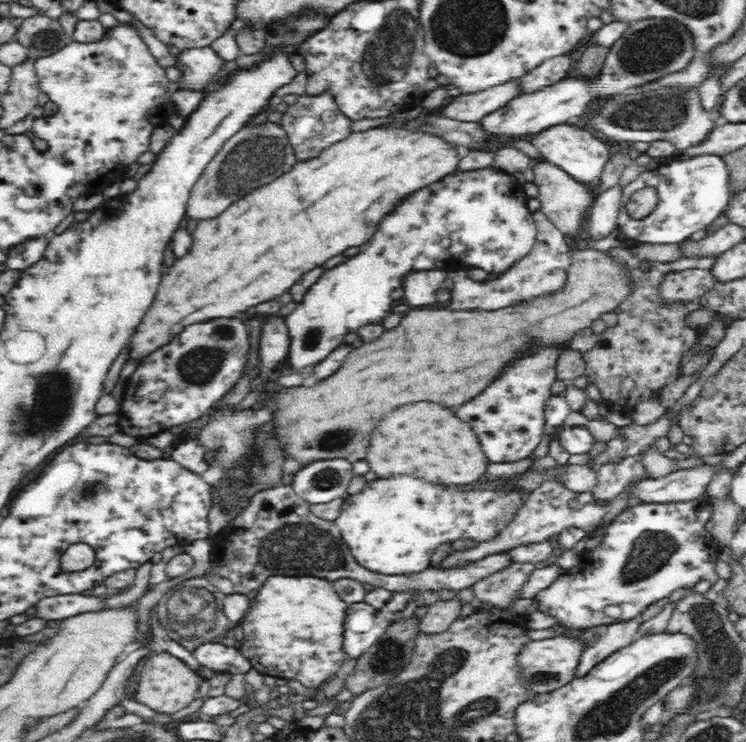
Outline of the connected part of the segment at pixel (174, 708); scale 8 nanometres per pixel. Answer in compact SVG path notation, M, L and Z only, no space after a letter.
M157 651L157 654L152 658L148 657L148 662L144 664L144 670L139 675L136 700L141 703L144 702L146 706L150 706L152 710L156 710L163 716L178 714L184 708L188 708L196 700L196 694L200 690L201 680L197 674L194 674L192 667L188 663L184 664L180 657L166 651Z

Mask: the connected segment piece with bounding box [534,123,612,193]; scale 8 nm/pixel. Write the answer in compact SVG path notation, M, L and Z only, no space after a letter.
M567 123L538 133L534 146L541 152L541 160L564 171L572 180L583 184L595 193L603 188L604 170L612 156L612 150L606 142Z

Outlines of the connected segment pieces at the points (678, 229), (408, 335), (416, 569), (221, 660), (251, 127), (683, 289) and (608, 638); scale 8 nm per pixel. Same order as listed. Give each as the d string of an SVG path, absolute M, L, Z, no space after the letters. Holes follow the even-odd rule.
M702 154L663 162L650 172L645 172L634 182L624 188L624 197L618 216L618 228L625 238L652 244L679 244L690 239L696 232L703 232L710 226L729 204L730 175L726 161L721 156ZM651 188L656 193L656 206L645 217L636 219L630 216L626 208L626 200L630 200L636 192Z
M591 247L571 251L571 262L566 273L566 282L558 290L550 290L546 294L490 312L452 310L452 308L410 312L402 320L400 328L394 328L390 334L388 332L382 334L380 340L376 340L374 344L364 344L362 348L352 350L342 368L328 382L316 384L312 388L294 388L288 394L280 396L280 404L284 410L284 416L280 418L280 424L284 426L282 436L290 440L292 454L296 454L302 462L334 460L334 458L360 462L364 458L358 456L364 456L364 452L368 456L370 442L380 422L396 408L420 400L430 400L438 404L448 404L450 408L452 406L458 408L474 400L516 362L548 348L563 350L580 330L590 328L594 322L600 321L604 314L618 313L619 308L632 297L639 286L631 265L616 256L612 249L598 250Z
M406 476L394 480L376 480L348 500L346 510L342 510L335 522L358 566L382 576L416 575L430 568L432 556L442 542L453 542L461 538L481 541L495 535L512 520L511 516L525 494L499 494L495 490L498 483L499 481L494 481L481 486L464 486L464 490L459 491L457 488L436 488L432 484Z
M219 642L203 644L194 656L198 664L225 673L246 674L252 668L251 662L238 648Z
M262 120L261 124L248 122L242 125L236 134L222 143L192 187L187 208L188 219L209 219L222 214L230 204L290 172L297 163L287 132L280 124Z
M684 270L668 274L662 286L664 299L688 303L721 284L717 274L710 270Z
M635 617L605 625L604 632L598 640L584 651L576 676L586 674L595 664L598 664L613 652L630 646L640 636L638 632L640 626L642 626L642 622L638 622L638 618Z

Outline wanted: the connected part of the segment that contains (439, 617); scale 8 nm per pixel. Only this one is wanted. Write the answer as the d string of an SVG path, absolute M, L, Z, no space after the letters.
M457 597L450 600L440 598L426 607L426 614L423 614L420 619L419 632L423 636L436 636L436 634L446 632L462 614L464 602Z

